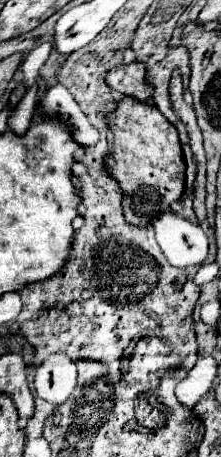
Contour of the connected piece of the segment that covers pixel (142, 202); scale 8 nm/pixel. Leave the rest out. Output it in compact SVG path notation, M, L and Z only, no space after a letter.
M123 97L109 113L109 129L113 133L111 161L105 159L107 173L123 191L123 211L131 225L147 227L155 215L167 211L173 201L179 201L185 187L185 161L177 129L149 103Z

